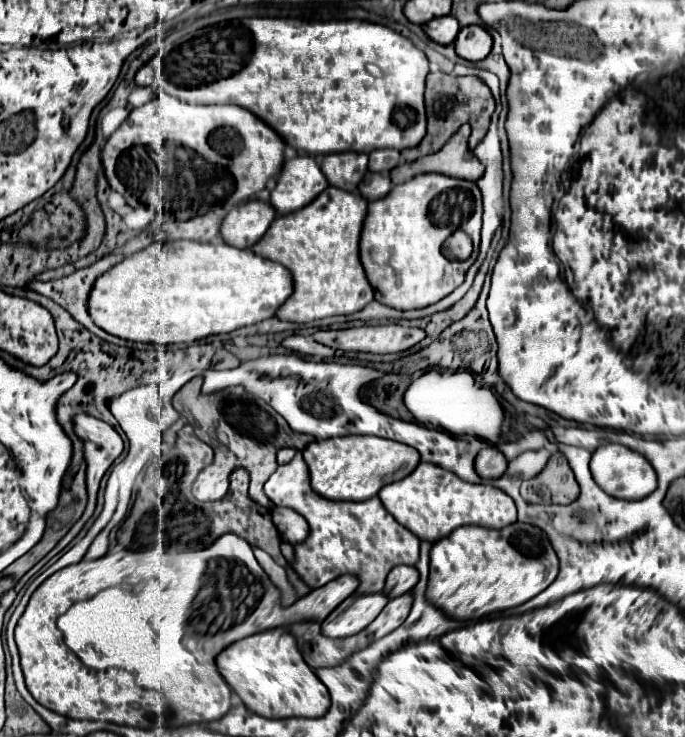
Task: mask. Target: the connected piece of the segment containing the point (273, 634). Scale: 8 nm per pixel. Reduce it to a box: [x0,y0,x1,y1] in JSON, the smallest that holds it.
[217,627,331,719]

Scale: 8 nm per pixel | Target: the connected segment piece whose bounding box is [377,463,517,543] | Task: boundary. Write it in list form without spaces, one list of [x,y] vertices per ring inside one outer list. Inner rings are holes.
[[[419,463],[411,475],[407,475],[401,481],[385,485],[377,495],[385,505],[385,509],[403,527],[413,531],[419,539],[431,543],[439,541],[441,537],[449,535],[453,529],[461,525],[481,525],[481,527],[501,529],[517,521],[515,503],[505,491],[493,485],[467,483],[459,479],[455,473],[433,463]]]

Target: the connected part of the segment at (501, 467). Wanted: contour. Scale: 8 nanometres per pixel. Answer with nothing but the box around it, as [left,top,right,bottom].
[475,445,507,479]

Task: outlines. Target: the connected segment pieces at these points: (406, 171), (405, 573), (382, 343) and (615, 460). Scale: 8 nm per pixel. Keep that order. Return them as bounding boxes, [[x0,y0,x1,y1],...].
[[391,125,485,185],[383,565,419,599],[313,325,425,353],[591,443,657,499]]

